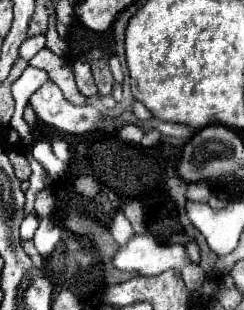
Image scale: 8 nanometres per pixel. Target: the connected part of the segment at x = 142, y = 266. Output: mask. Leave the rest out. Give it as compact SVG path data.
M134 234L126 246L120 246L114 252L112 266L116 270L132 272L132 274L142 274L142 276L156 276L156 274L162 274L164 270L176 268L176 270L182 272L182 278L184 278L184 282L186 282L186 286L190 290L198 290L200 282L204 280L204 272L200 272L200 266L198 264L192 264L186 258L186 248L184 246L180 244L160 245L158 242L154 242L154 238L150 234Z

